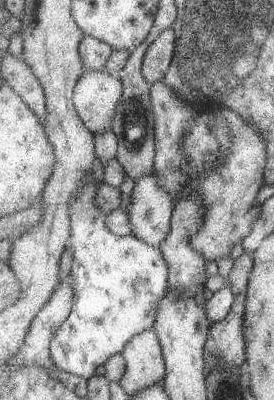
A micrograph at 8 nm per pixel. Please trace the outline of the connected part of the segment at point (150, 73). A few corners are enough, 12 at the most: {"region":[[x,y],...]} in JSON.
{"region":[[173,24],[150,43],[143,73],[164,81],[176,52]]}

